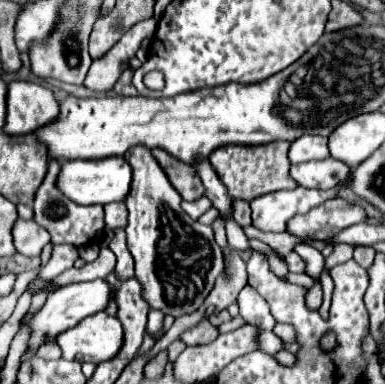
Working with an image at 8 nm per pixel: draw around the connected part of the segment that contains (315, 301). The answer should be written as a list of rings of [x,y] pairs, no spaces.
[[[316,282],[308,292],[306,292],[306,306],[310,310],[318,310],[322,304],[322,292],[320,292],[320,284]]]

